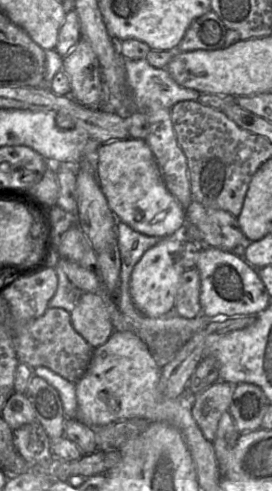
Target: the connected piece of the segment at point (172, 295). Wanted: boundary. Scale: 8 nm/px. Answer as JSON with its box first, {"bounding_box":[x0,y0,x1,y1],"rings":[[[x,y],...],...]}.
{"bounding_box":[129,233,185,318],"rings":[[[182,233],[162,238],[144,253],[134,267],[129,282],[129,293],[135,307],[144,315],[157,318],[174,310],[180,279],[185,271],[181,260],[185,239]]]}

